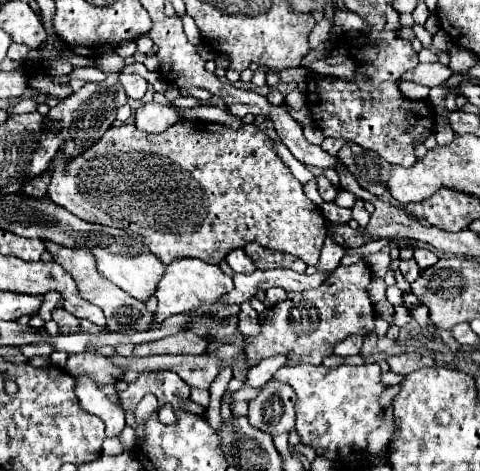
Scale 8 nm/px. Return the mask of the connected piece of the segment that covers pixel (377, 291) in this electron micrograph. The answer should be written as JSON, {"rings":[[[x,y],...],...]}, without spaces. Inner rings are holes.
{"rings":[[[372,273],[372,283],[370,283],[370,299],[372,299],[374,303],[378,303],[378,301],[386,299],[384,291],[386,291],[384,279],[382,279],[382,277],[378,277],[376,273]]]}

